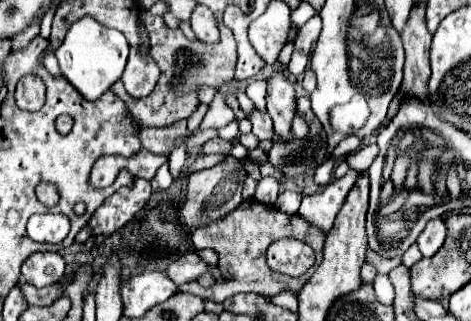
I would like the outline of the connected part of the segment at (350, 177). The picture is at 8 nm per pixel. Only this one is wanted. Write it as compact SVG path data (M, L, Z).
M347 171L345 177L331 181L321 193L305 195L299 207L299 215L307 219L307 223L315 229L319 229L323 235L327 235L333 229L335 215L339 213L347 193L355 185L357 171Z

